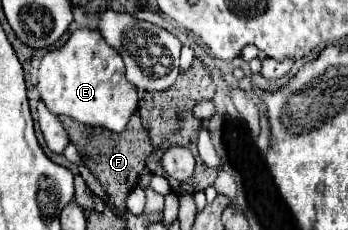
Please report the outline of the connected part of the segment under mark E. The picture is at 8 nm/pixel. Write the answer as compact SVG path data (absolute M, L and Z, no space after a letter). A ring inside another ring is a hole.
M75 30L69 40L53 52L47 52L37 72L41 100L55 116L71 116L87 126L101 126L111 132L123 132L133 116L139 96L125 78L121 56L111 48L97 30Z

